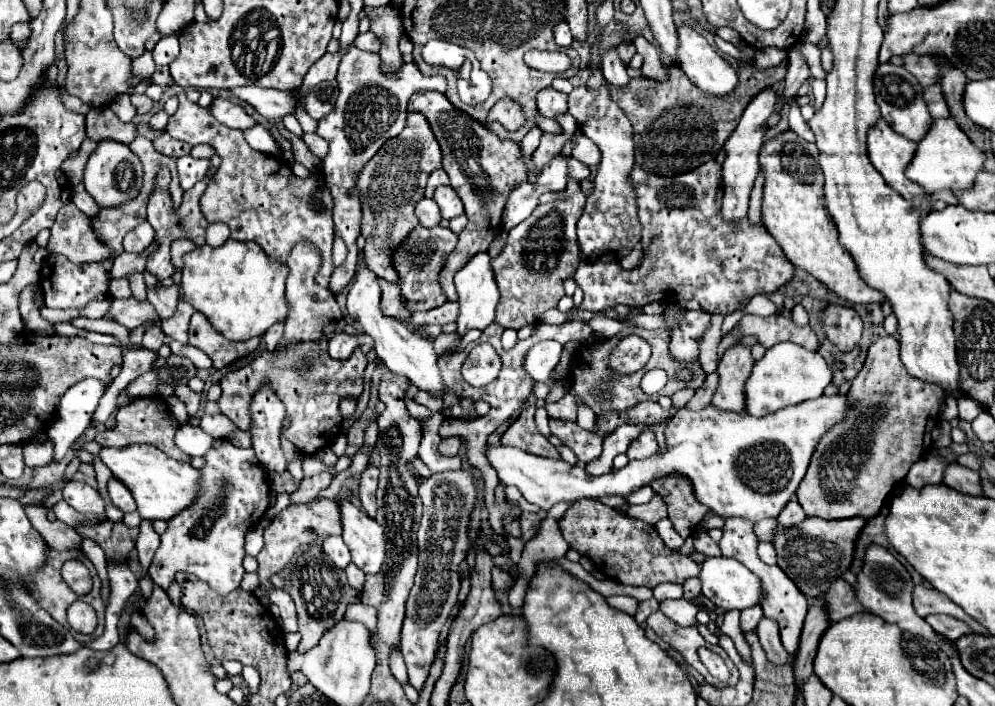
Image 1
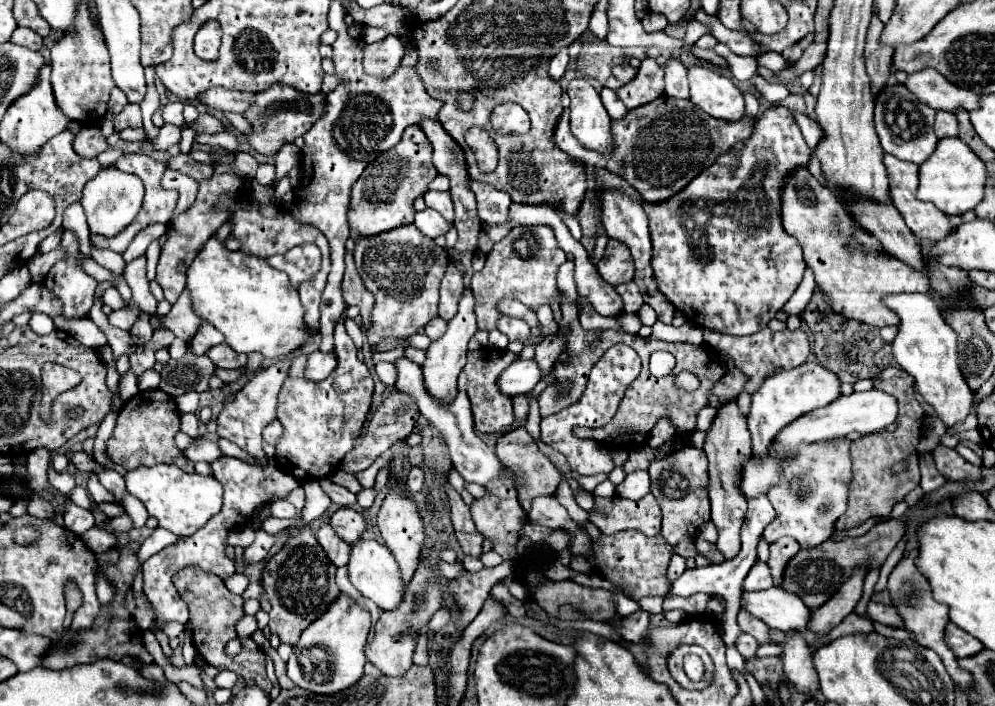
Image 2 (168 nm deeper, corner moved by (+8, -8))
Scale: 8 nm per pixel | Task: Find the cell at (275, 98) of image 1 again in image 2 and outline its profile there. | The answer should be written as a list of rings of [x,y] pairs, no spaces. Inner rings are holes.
[[[209,88],[199,96],[199,102],[207,104],[209,108],[215,108],[215,110],[243,114],[253,104],[253,92],[239,92],[239,90],[227,90],[227,88]]]

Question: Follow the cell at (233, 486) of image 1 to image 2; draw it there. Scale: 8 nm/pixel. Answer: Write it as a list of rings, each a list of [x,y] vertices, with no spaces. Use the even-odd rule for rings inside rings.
[[[221,458],[221,460],[213,462],[211,466],[213,466],[213,476],[223,484],[223,490],[225,490],[223,510],[217,516],[213,516],[205,528],[197,530],[197,534],[183,538],[183,542],[163,548],[161,552],[153,554],[149,560],[143,562],[143,590],[157,612],[155,622],[157,622],[159,630],[167,622],[175,620],[175,622],[187,624],[187,620],[189,620],[189,610],[183,604],[179,592],[175,590],[171,576],[185,566],[199,566],[201,570],[217,574],[219,578],[229,578],[231,574],[235,574],[233,562],[225,556],[227,534],[239,526],[249,524],[251,516],[255,514],[255,508],[277,502],[277,500],[285,500],[289,496],[289,492],[299,486],[299,482],[291,474],[285,474],[283,470],[275,468],[273,464],[267,464],[265,468],[255,468],[237,458]]]

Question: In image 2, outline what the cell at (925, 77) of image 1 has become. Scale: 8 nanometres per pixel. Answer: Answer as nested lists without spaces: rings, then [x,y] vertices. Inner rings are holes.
[[[933,68],[909,74],[905,80],[905,88],[933,110],[945,110],[955,114],[959,108],[967,112],[979,108],[977,94],[953,86],[945,76],[941,76]]]

